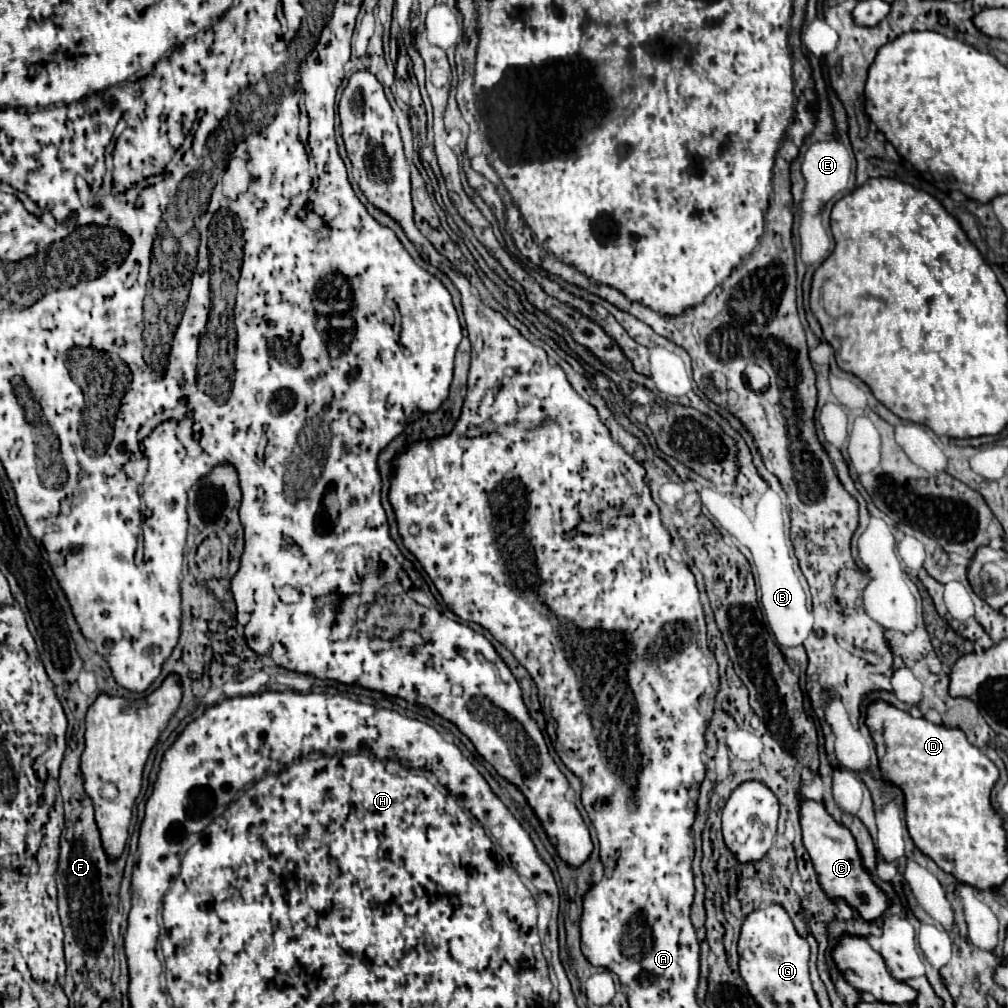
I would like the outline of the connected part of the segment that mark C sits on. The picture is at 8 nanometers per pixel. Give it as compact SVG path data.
M802 799L800 803L800 823L802 823L802 835L804 835L804 847L810 853L812 865L818 875L818 883L822 891L828 895L828 899L836 905L846 903L852 907L864 921L876 921L882 917L882 913L892 905L888 895L872 881L872 875L862 865L862 855L856 845L854 835L840 823L836 823L822 803Z

